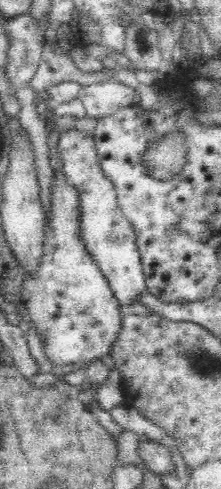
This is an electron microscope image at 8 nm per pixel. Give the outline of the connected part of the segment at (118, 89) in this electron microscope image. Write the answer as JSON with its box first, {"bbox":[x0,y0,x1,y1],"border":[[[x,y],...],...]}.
{"bbox":[78,80,138,118],"border":[[[118,80],[93,82],[83,86],[78,93],[86,116],[104,118],[138,101],[137,91]]]}

